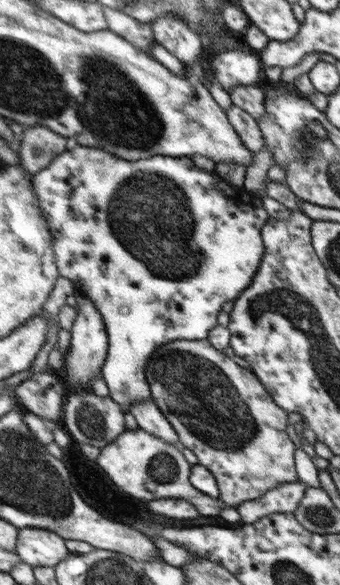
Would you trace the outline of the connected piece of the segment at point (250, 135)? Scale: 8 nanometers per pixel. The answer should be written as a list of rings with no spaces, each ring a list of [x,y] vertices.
[[[237,105],[227,108],[229,122],[233,125],[237,135],[241,137],[243,145],[253,153],[261,151],[264,147],[263,134],[259,130],[259,124],[245,109]]]

